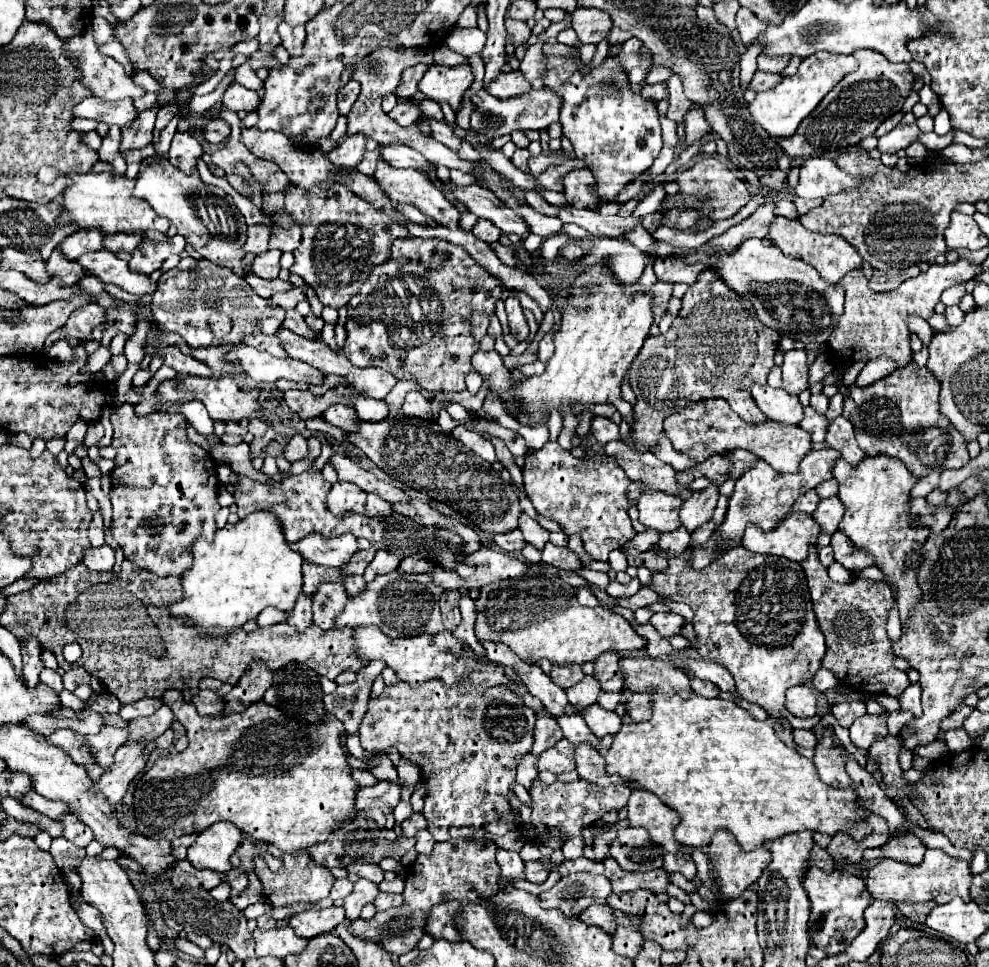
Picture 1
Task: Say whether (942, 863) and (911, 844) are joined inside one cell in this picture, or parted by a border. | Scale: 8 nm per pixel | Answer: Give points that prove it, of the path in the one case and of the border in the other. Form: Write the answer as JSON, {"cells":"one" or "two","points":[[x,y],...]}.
{"cells":"two","points":[[876,862],[887,858],[916,865],[922,863],[927,849]]}

